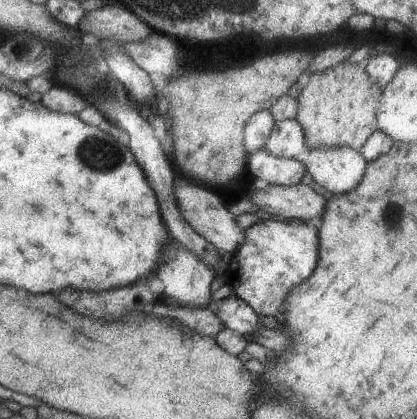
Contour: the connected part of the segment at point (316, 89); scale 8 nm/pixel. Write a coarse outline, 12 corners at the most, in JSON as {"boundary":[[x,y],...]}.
{"boundary":[[363,63],[304,79],[296,122],[310,148],[356,152],[382,92]]}

